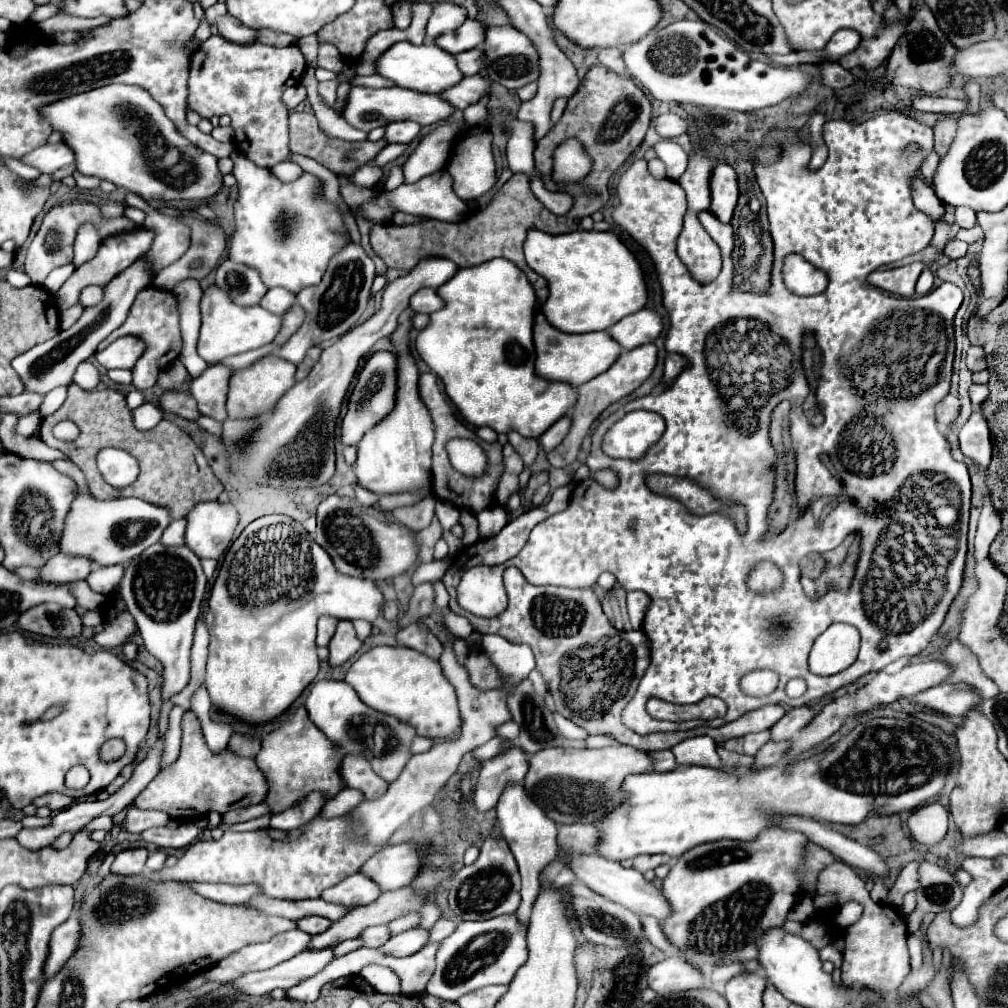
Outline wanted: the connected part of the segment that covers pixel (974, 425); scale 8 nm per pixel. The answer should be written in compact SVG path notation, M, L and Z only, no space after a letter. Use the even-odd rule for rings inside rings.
M975 410L959 432L959 446L965 456L975 460L979 466L987 466L991 460L991 436L985 416Z

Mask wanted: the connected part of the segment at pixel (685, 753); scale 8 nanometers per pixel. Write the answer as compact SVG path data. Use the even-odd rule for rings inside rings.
M695 736L679 742L671 748L677 764L697 764L709 768L723 768L723 762L717 756L717 746L709 736Z

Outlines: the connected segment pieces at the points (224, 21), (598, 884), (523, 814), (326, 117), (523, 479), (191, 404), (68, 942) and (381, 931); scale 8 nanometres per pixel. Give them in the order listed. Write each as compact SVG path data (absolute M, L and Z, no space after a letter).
M225 14L225 16L219 16L217 18L217 30L219 30L219 34L223 38L227 38L231 42L239 42L239 44L255 42L255 30L253 28L247 28L245 24L241 24L231 14Z
M571 856L569 864L575 870L575 876L577 876L579 882L589 886L597 894L609 898L611 902L617 902L617 904L629 908L635 914L653 916L659 922L663 922L665 918L669 918L673 914L671 904L665 900L663 892L653 882L645 880L645 876L641 872L633 870L633 868L623 868L619 862L607 860L607 858L601 858L601 856Z
M509 782L505 786L495 810L497 810L497 826L501 830L501 836L507 840L507 844L509 844L509 848L511 848L511 852L519 864L519 872L521 872L521 880L523 880L523 888L521 888L523 902L517 910L517 916L521 918L521 922L529 924L531 908L533 908L533 902L537 898L539 872L559 854L557 824L551 818L545 818L545 812L527 796L521 782Z
M307 68L305 76L303 76L303 86L307 88L307 100L311 102L315 116L319 120L319 126L327 132L333 134L333 138L341 138L341 140L367 140L367 132L353 128L351 124L347 124L345 118L337 116L333 108L329 108L321 96L317 94L317 78L315 78L315 70Z
M509 432L509 442L511 442L511 444L513 444L513 448L517 450L517 454L521 454L521 458L523 458L524 462L524 469L520 474L519 495L522 495L531 477L531 466L533 466L535 458L537 458L537 452L540 450L540 444L537 440L535 440L535 438L525 438L525 436L517 434L517 432Z
M165 392L161 396L161 408L175 412L187 420L197 420L201 416L195 398L187 392Z
M69 918L65 924L61 924L51 938L51 950L49 950L49 962L45 964L45 976L51 978L57 974L67 960L77 952L81 942L81 922L77 918Z
M371 926L369 930L365 930L365 934L361 934L361 938L369 948L379 948L391 938L391 932L387 926Z

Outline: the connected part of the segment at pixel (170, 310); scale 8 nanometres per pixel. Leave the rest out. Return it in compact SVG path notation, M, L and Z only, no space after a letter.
M147 286L143 288L131 310L129 310L129 316L127 320L123 322L123 326L117 328L112 334L107 336L107 340L103 344L99 344L97 351L102 351L107 347L107 344L121 338L121 336L139 336L141 340L147 342L147 350L143 354L141 360L137 360L135 368L133 368L133 386L137 390L147 390L147 388L153 388L153 384L157 382L157 376L159 372L169 366L181 352L181 332L179 332L179 308L177 308L177 300L175 300L175 294L173 292L167 292L167 290L159 290L159 288L153 288L153 286Z

